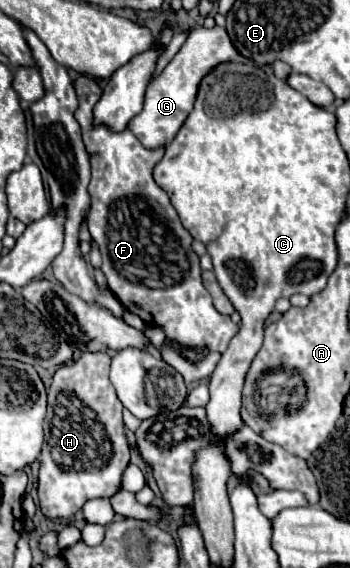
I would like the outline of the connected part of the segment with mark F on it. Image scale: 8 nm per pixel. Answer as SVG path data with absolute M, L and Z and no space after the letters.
M79 77L75 81L75 91L79 99L77 121L83 129L83 143L91 159L91 183L87 189L91 197L89 231L101 249L101 255L103 255L101 271L105 273L109 289L127 307L127 311L139 315L147 325L163 327L167 333L167 339L177 339L185 345L207 347L209 351L225 351L229 341L237 335L239 325L233 323L227 315L221 315L213 307L213 301L201 283L199 257L191 249L193 237L181 225L167 193L153 179L153 167L161 161L165 147L145 149L137 141L137 137L129 133L129 129L121 133L111 133L105 127L93 127L91 109L101 97L101 87L91 77Z

